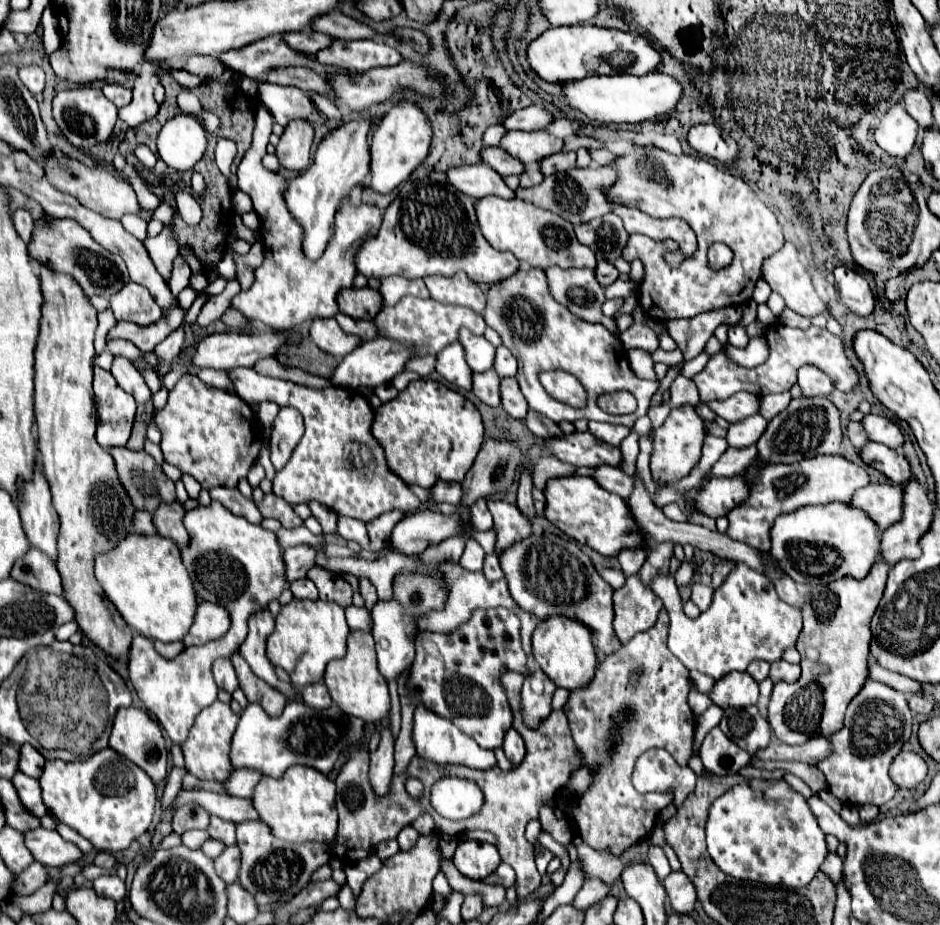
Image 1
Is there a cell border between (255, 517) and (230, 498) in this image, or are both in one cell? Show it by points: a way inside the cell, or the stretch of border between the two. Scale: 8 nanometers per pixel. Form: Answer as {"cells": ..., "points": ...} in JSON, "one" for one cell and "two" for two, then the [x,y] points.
{"cells":"one","points":[[243,503]]}

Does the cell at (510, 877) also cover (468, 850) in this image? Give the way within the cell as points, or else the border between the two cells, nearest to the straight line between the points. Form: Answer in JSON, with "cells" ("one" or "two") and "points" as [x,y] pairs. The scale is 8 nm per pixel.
{"cells":"two","points":[[482,882],[484,879],[486,879],[486,877],[491,875],[498,868],[501,862]]}

